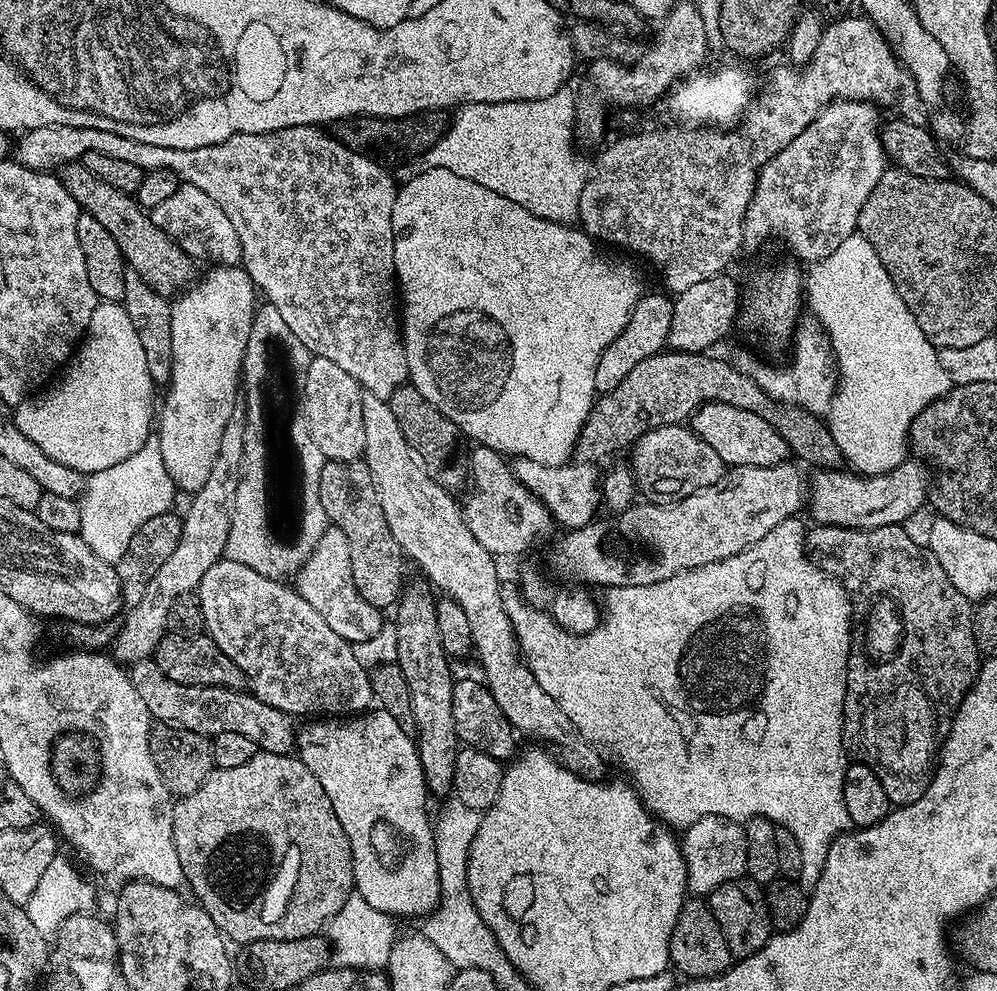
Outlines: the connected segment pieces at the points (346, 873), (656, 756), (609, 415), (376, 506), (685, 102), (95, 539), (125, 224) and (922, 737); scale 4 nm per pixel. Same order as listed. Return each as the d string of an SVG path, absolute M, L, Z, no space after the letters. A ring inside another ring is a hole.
M258 750L254 758L250 758L250 762L245 762L243 766L213 767L206 782L202 782L202 786L198 786L194 794L181 796L173 803L172 837L176 857L184 871L187 887L189 889L192 887L191 895L195 903L204 908L206 914L210 914L210 918L214 918L214 926L218 926L220 935L231 943L233 940L236 944L247 946L259 940L293 940L315 936L328 921L334 918L334 914L338 914L338 910L342 910L346 898L354 892L350 838L346 838L346 830L342 830L342 822L338 822L338 814L334 814L334 806L330 806L330 798L326 798L326 790L322 790L322 782L318 782L315 774L292 754L283 756Z
M789 520L778 522L778 526L774 526L774 530L770 530L770 534L766 534L766 538L754 542L754 546L750 546L746 550L742 550L722 562L710 562L706 566L698 566L688 572L678 572L674 576L665 576L653 579L651 582L640 583L644 584L629 582L609 587L607 589L608 597L605 598L604 604L602 600L602 615L599 624L589 632L583 634L569 632L567 628L560 627L547 611L541 610L539 607L533 606L528 602L521 603L521 608L517 612L513 611L511 617L512 628L516 631L518 652L522 657L523 663L527 664L529 670L532 671L534 678L538 682L538 686L542 690L546 690L546 694L550 694L550 698L554 698L554 702L558 702L558 706L566 714L566 718L570 718L570 722L574 722L574 726L584 735L585 740L599 749L601 753L607 754L609 752L616 759L617 766L629 776L627 779L630 781L631 787L636 789L636 795L640 797L644 807L657 820L676 830L689 828L694 822L698 822L707 816L721 816L727 820L735 820L737 822L747 822L756 816L762 816L765 820L778 822L779 827L788 828L790 834L794 834L794 838L798 838L798 850L802 850L802 870L798 877L799 883L808 890L815 888L816 883L820 880L822 866L826 862L826 854L830 850L830 846L836 841L837 836L849 831L850 828L850 821L846 814L846 802L844 801L846 753L843 748L843 716L848 677L848 660L845 657L845 653L848 648L848 630L850 628L848 604L844 604L844 592L840 592L840 588L836 588L836 584L832 584L832 579L824 580L824 576L818 575L816 568L802 566L802 557L800 556L800 524L791 524Z
M665 350L646 358L646 362L638 362L614 390L603 393L593 403L590 414L580 431L580 437L576 442L575 455L584 462L600 462L603 456L612 456L619 448L631 449L642 434L646 434L655 428L661 428L667 424L684 424L691 421L692 415L702 407L703 404L722 402L726 406L738 406L738 410L750 410L750 414L758 414L788 444L788 451L797 461L805 460L813 464L816 470L836 470L845 463L844 455L838 450L834 438L828 433L825 421L819 415L805 411L796 404L777 402L762 390L751 376L741 372L734 364L726 364L722 360L715 360L712 354L701 354L699 352L678 352Z
M363 459L350 462L327 461L318 478L318 494L322 510L326 510L328 515L329 525L342 530L342 534L346 534L346 542L350 542L350 566L354 586L360 591L362 598L370 602L370 606L381 610L387 610L388 607L391 609L399 601L406 584L406 557L398 542L394 542L390 526L386 526L386 514L382 514L382 506L378 502L368 465Z
M720 68L717 72L697 70L685 76L667 93L668 112L684 126L711 126L717 130L735 125L753 103L752 80L740 68Z
M149 438L126 462L116 462L110 470L93 471L87 477L84 495L80 504L82 522L78 533L81 540L110 565L117 565L126 554L134 534L150 518L158 518L158 514L169 511L178 497L176 483L166 470L166 462L162 462L160 441Z
M83 162L63 165L58 175L74 202L78 202L83 211L98 218L98 222L102 222L102 226L110 230L114 242L118 242L118 250L122 250L125 265L138 270L138 278L142 278L142 282L146 282L150 290L175 298L197 279L198 271L192 265L195 264L193 257L187 256L182 246L178 246L178 242L174 242L174 238L166 234L166 230L158 230L158 226L154 226L151 215L140 207L135 195L114 190L114 186L102 182L102 178L97 178L95 174L90 174Z
M891 524L890 526L882 526L881 528L868 528L862 534L858 534L854 528L833 528L831 526L822 526L819 532L812 535L812 545L818 549L833 572L852 577L851 583L853 587L859 587L862 584L869 584L870 588L885 589L900 599L898 604L903 605L903 611L900 618L904 623L903 641L898 649L898 655L894 662L876 662L869 667L867 674L864 676L864 712L868 712L868 716L872 716L872 720L868 720L868 716L864 716L864 736L860 736L860 748L864 748L864 752L868 752L868 760L872 760L872 769L874 774L878 774L878 778L884 776L882 790L886 790L889 801L893 805L913 804L918 798L922 798L922 794L926 790L926 786L931 782L934 775L934 765L938 760L938 753L943 745L944 739L948 736L948 731L952 725L952 720L956 716L956 711L960 709L960 704L964 700L964 696L970 691L972 685L976 683L976 676L980 673L980 654L974 642L974 634L972 633L972 610L973 605L958 590L958 586L954 586L954 582L950 582L950 578L946 578L946 570L942 570L942 566L938 562L938 558L934 558L934 554L928 551L923 543L915 544L910 537L904 533L905 529L899 524Z

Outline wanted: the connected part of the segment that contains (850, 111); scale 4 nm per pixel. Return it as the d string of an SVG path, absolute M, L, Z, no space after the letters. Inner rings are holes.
M833 100L798 138L794 138L794 142L761 166L752 201L744 215L742 244L745 249L760 248L771 236L777 236L797 256L797 261L819 262L834 254L846 238L853 236L860 222L862 206L866 198L870 198L870 190L878 186L878 178L882 178L886 167L879 111L881 109L875 103L865 100Z

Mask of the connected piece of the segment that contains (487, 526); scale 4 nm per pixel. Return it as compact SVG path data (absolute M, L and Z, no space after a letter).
M476 446L473 449L472 476L470 472L472 493L468 496L468 505L465 503L462 508L466 526L470 530L470 534L474 534L474 538L478 538L478 543L486 546L486 550L490 555L497 558L520 556L535 540L542 539L551 528L554 528L552 515L549 514L548 507L529 488L516 481L516 476L505 457L489 448Z

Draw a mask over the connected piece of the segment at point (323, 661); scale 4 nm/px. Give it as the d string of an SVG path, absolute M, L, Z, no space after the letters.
M222 558L217 564L210 566L210 570L206 570L198 589L207 635L211 636L218 646L218 650L222 650L222 654L226 654L226 658L230 658L234 662L234 666L238 666L238 670L242 670L251 695L258 697L262 702L266 702L266 706L287 712L293 718L312 716L315 712L329 712L329 717L332 718L340 718L345 714L363 713L373 703L372 687L368 681L369 669L361 665L357 658L354 658L352 645L348 641L338 638L338 634L334 634L334 630L330 630L330 626L326 626L326 618L322 618L322 614L318 614L318 610L314 610L314 606L310 606L310 602L306 602L306 598L302 598L295 587L288 585L287 588L286 585L288 584L279 579L258 574L258 570L250 570L250 566Z

